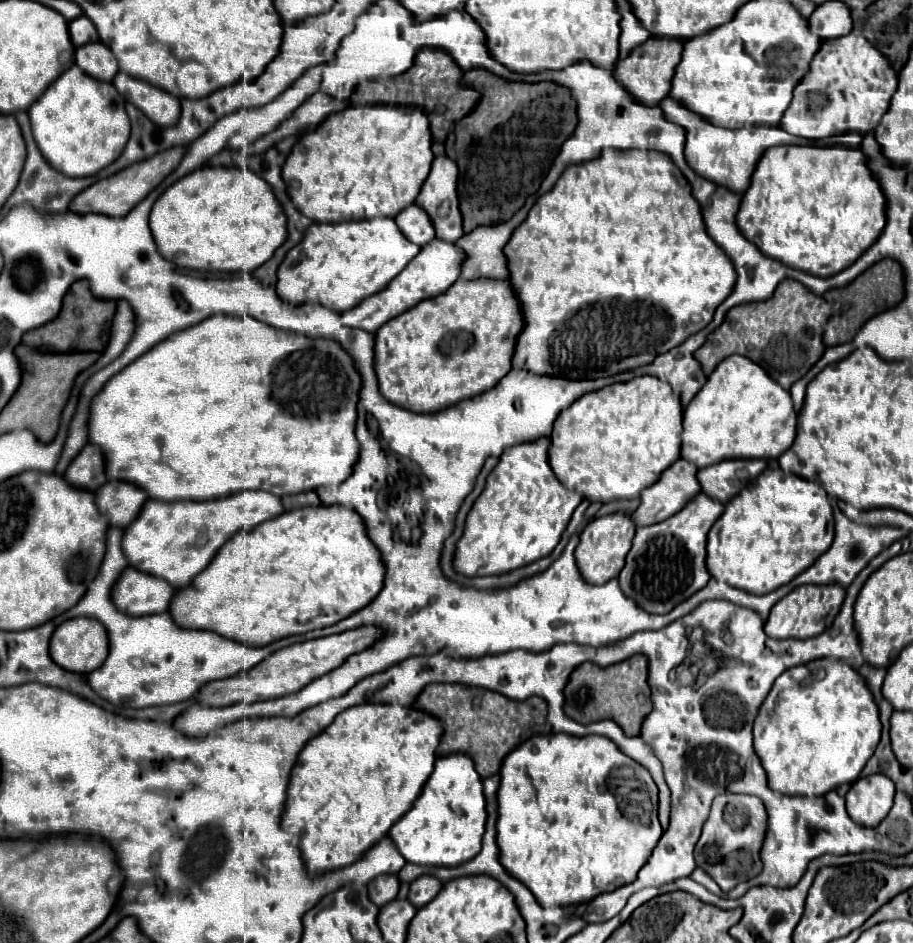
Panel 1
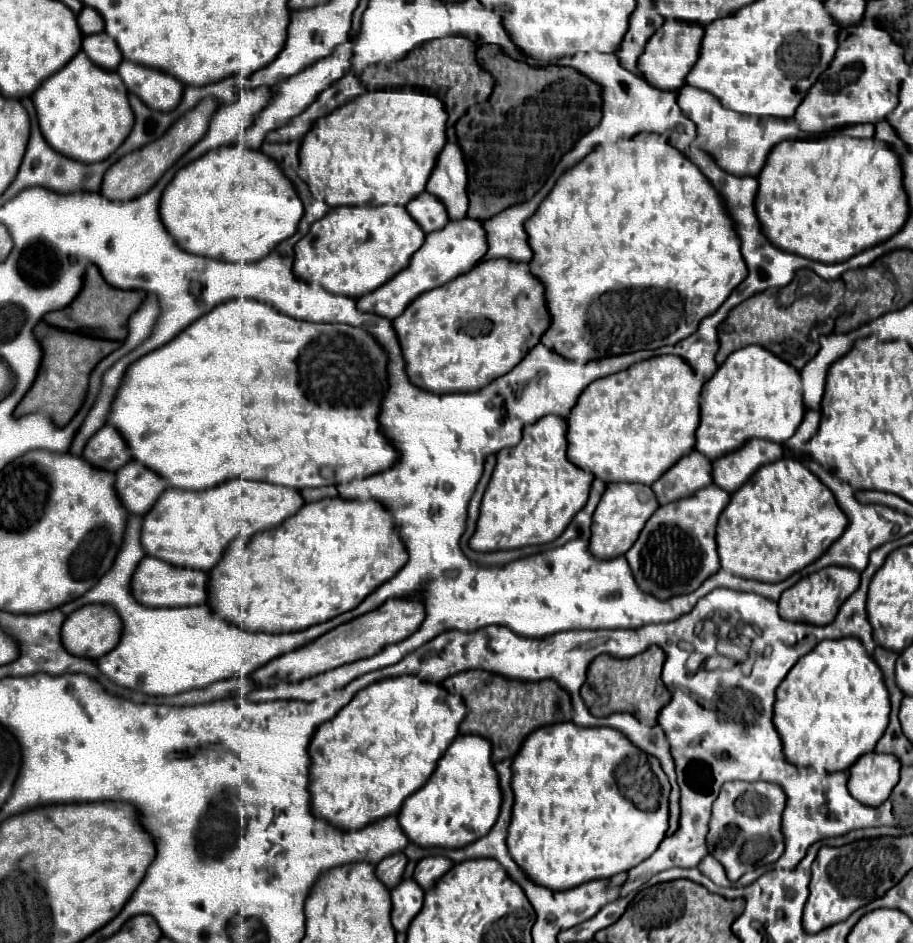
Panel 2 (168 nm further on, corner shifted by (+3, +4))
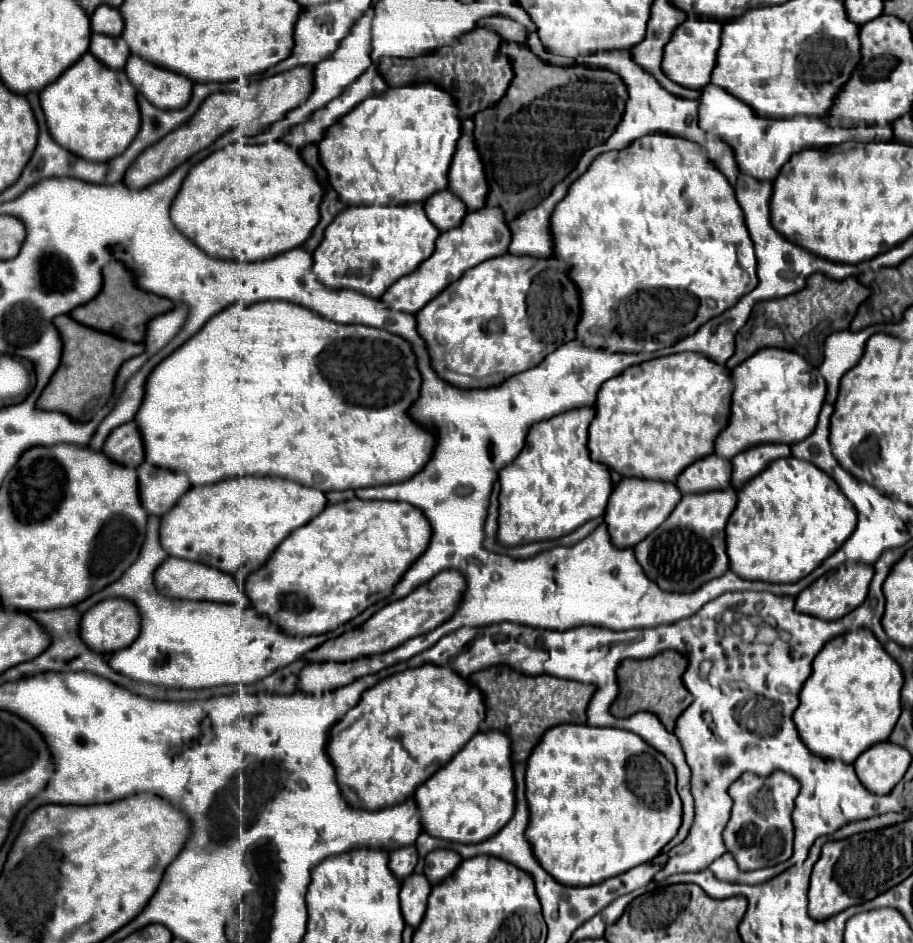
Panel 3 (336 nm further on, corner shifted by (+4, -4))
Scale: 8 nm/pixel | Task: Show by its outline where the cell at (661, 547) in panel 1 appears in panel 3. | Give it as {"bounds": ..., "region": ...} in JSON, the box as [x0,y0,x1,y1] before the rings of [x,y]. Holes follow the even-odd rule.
{"bounds":[634,489,736,593],"region":[[[720,489],[682,497],[668,519],[634,547],[646,577],[668,593],[692,593],[728,569],[724,527],[736,507],[736,493]]]}

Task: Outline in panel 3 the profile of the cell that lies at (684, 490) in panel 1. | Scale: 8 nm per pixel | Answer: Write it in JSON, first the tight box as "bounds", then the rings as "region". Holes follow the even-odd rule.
{"bounds":[676,455,730,495],"region":[[[706,455],[692,465],[688,465],[676,479],[676,487],[682,495],[702,493],[714,489],[730,487],[730,461],[712,455]]]}

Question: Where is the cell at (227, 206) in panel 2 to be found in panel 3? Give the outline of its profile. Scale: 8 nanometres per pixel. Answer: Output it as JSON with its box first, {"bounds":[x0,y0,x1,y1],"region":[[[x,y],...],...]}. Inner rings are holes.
{"bounds":[170,141,322,263],"region":[[[282,141],[266,145],[230,143],[190,169],[170,207],[170,219],[182,235],[210,257],[248,263],[270,259],[288,249],[300,247],[320,219],[320,199],[322,187],[318,185],[312,169],[302,161],[298,149],[282,145]]]}

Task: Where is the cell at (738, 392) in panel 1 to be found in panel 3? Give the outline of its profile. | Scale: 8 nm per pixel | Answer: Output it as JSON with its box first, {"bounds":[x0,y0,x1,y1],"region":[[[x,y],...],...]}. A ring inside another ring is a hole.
{"bounds":[714,349,826,459],"region":[[[760,349],[732,369],[732,383],[730,419],[726,429],[714,439],[714,453],[718,457],[732,459],[736,453],[760,443],[794,445],[814,431],[826,395],[826,383],[814,367],[798,357],[798,353]]]}

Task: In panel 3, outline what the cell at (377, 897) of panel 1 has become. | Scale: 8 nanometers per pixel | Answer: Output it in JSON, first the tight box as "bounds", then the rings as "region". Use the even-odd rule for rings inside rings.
{"bounds":[388,847,418,879],"region":[[[406,847],[406,849],[396,849],[394,853],[390,853],[388,857],[388,869],[394,873],[396,879],[404,879],[408,875],[412,875],[414,867],[416,867],[418,855],[416,855],[416,847]]]}

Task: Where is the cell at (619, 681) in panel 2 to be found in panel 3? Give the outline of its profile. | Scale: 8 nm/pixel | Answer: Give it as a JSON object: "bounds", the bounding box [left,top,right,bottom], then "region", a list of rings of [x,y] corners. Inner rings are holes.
{"bounds":[616,651,692,731],"region":[[[662,651],[650,659],[624,659],[616,667],[616,677],[620,685],[620,717],[630,717],[638,711],[654,713],[666,731],[674,729],[676,717],[690,705],[692,697],[682,685],[682,673],[688,661],[676,651]]]}

